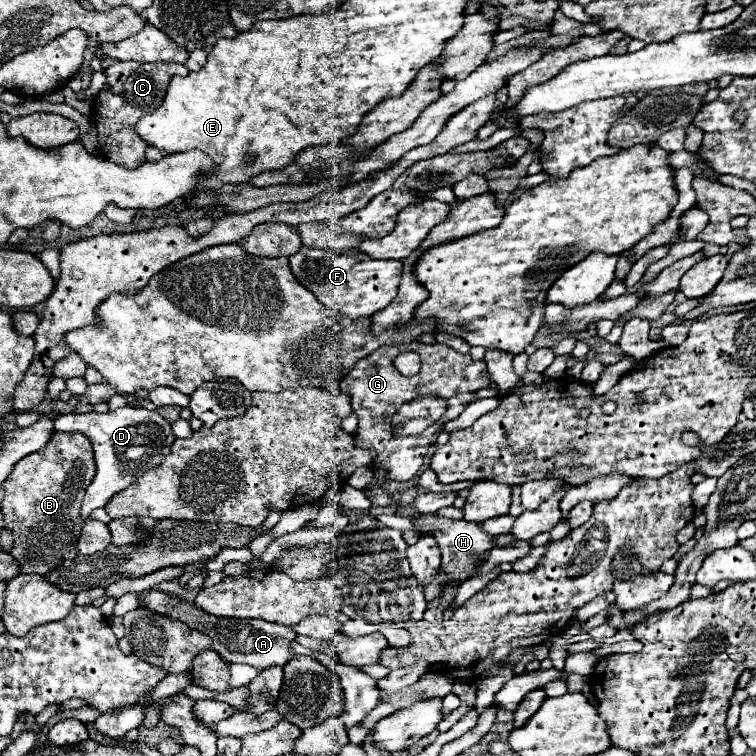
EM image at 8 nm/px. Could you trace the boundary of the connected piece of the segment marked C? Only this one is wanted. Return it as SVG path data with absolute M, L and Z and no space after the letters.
M113 62L103 70L107 76L105 86L93 100L93 122L99 136L99 148L101 154L125 168L137 168L145 162L145 142L135 134L133 126L137 120L145 114L151 114L155 108L159 108L169 80L175 74L189 74L189 70L183 64L175 62L155 62L155 64L143 64L143 62Z

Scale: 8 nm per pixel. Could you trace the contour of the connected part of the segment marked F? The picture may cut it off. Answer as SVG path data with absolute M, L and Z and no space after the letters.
M301 246L301 250L289 258L295 278L317 296L321 304L333 312L341 312L349 318L369 318L383 310L397 296L397 284L401 282L403 262L399 260L373 260L359 248L349 250L317 250Z

